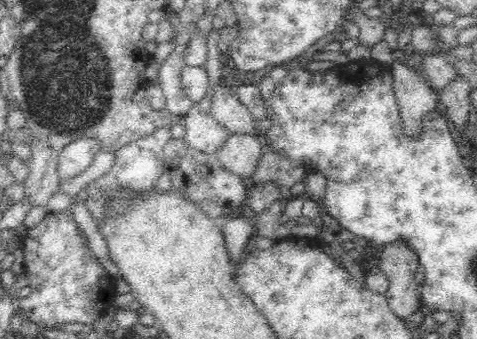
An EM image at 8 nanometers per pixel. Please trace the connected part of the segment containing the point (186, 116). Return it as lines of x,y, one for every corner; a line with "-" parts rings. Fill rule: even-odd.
208,96
200,102
194,102
190,110
182,114
182,126
188,146
210,154
216,154
216,150
226,142
230,134
230,130
218,124
218,120
214,118

